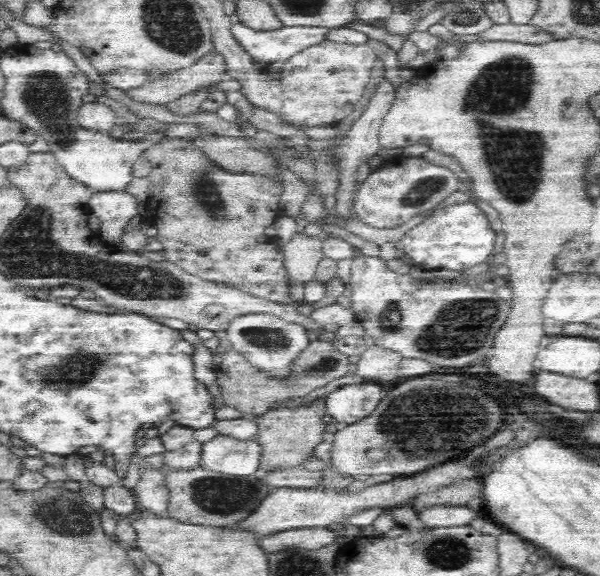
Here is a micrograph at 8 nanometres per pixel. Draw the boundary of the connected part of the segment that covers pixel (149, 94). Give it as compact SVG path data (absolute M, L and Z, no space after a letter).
M217 52L200 58L193 66L176 70L167 78L149 81L144 85L126 90L129 100L149 105L167 105L184 94L209 89L226 78L222 56Z

